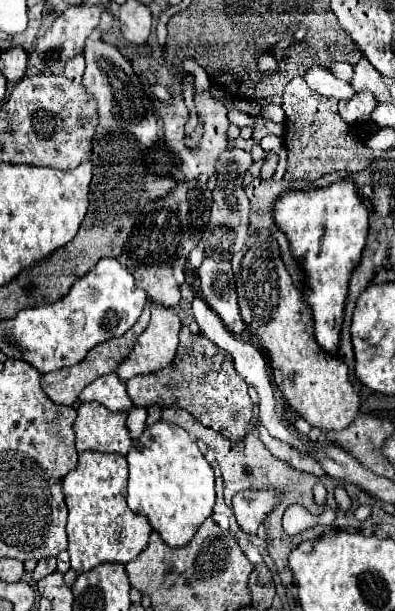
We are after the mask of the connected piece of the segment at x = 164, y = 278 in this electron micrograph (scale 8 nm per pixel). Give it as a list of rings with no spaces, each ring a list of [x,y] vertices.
[[[138,267],[134,271],[136,285],[148,293],[154,303],[176,307],[180,301],[180,287],[170,267]]]

